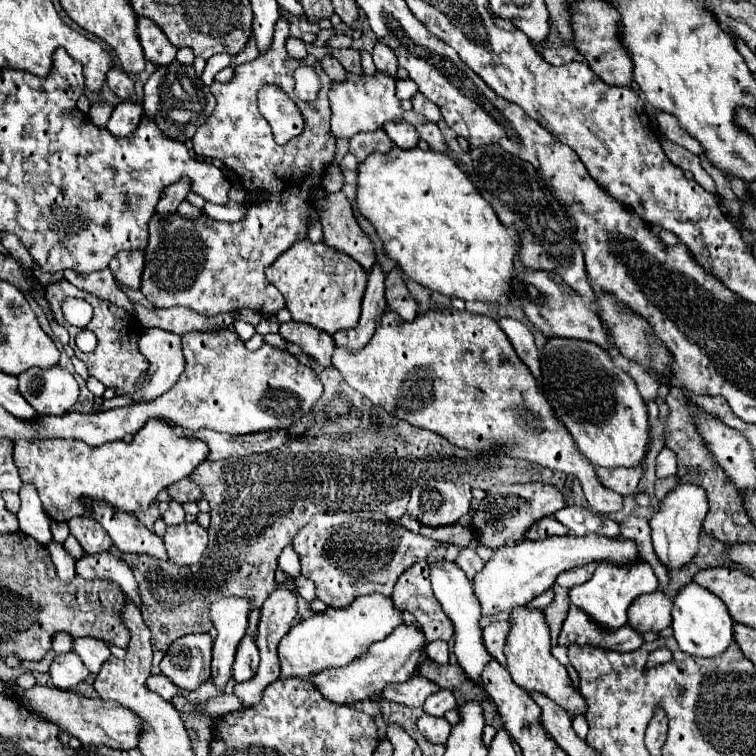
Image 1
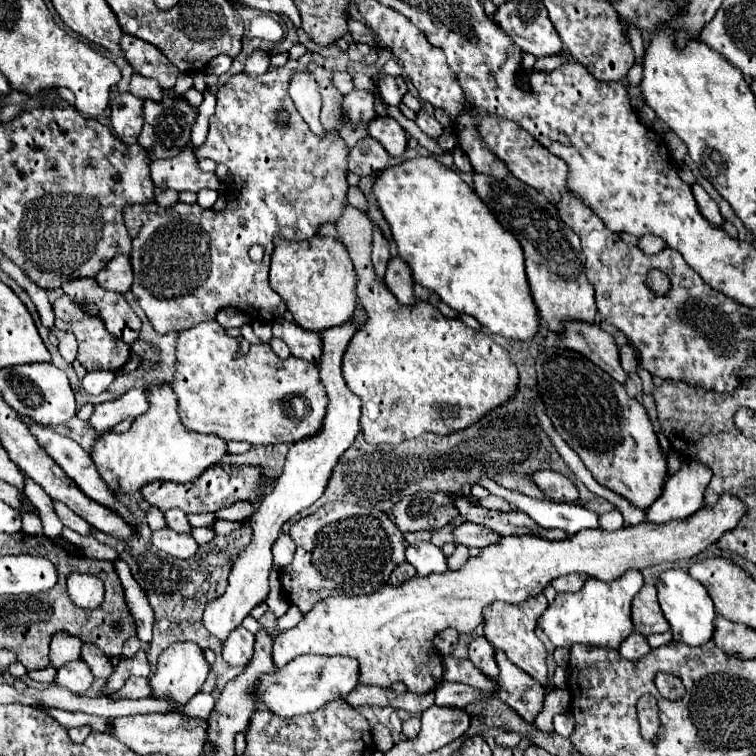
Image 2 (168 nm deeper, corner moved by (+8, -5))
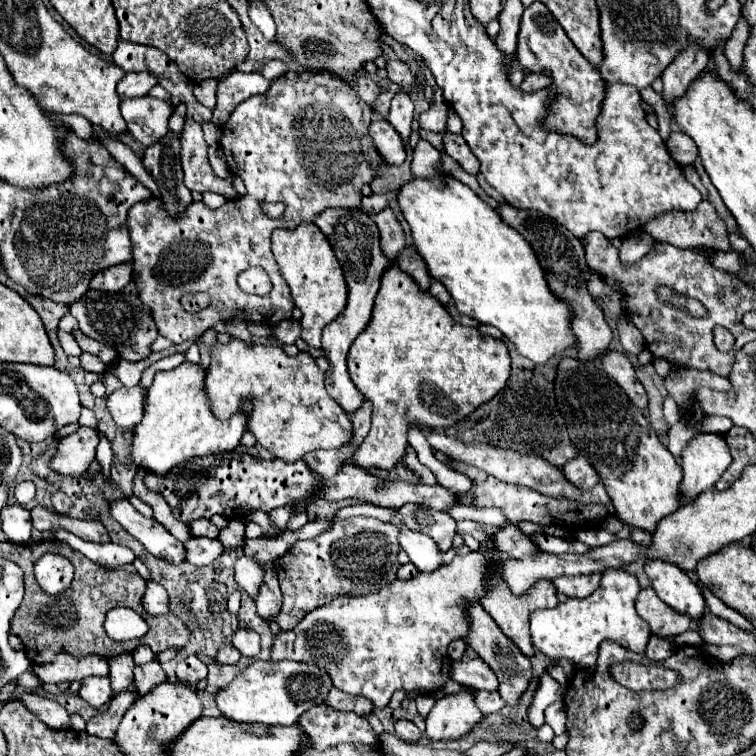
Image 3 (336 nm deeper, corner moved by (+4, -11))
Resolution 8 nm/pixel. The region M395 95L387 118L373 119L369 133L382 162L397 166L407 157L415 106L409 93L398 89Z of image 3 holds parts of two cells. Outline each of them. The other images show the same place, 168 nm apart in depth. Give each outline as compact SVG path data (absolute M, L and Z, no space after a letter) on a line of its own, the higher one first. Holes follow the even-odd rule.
M398 89L395 95L396 96L394 96L394 99L391 101L392 106L385 120L400 134L404 145L408 146L415 106L409 93Z
M383 118L373 119L369 127L373 144L387 165L402 165L406 159L407 149L400 134Z

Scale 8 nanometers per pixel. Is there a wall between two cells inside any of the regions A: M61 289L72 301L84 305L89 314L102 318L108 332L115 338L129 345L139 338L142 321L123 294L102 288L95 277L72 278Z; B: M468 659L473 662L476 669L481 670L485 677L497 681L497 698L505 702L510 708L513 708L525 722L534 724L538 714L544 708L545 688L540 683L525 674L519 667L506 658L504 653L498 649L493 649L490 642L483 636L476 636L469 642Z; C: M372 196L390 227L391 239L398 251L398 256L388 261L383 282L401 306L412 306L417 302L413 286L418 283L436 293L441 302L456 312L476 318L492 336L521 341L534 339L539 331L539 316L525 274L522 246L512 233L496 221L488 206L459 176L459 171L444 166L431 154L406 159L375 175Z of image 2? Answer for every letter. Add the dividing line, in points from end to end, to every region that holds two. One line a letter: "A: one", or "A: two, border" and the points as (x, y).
A: one
B: two, border (494, 649), (495, 662), (498, 667), (497, 680)
C: two, border (397, 256), (408, 267), (414, 283)

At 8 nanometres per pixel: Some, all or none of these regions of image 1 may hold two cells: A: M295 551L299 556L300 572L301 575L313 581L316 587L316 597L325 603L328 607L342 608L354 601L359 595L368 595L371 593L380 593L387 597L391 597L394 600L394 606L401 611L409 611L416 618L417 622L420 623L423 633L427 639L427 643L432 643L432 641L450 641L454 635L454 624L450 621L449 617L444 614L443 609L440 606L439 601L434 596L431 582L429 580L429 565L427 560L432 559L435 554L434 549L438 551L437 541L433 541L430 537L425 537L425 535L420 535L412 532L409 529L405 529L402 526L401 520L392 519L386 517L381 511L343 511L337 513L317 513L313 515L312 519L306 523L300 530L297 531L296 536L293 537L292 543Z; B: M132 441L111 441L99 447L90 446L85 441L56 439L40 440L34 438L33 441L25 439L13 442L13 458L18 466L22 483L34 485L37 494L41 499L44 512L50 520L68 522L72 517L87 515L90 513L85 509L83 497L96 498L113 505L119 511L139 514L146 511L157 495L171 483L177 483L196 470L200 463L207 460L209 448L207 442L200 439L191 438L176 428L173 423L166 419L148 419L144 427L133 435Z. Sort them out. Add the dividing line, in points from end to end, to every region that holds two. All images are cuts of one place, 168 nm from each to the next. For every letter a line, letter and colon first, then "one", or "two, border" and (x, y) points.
A: two, border (426, 560), (417, 560), (397, 578), (393, 585), (391, 596)
B: one

